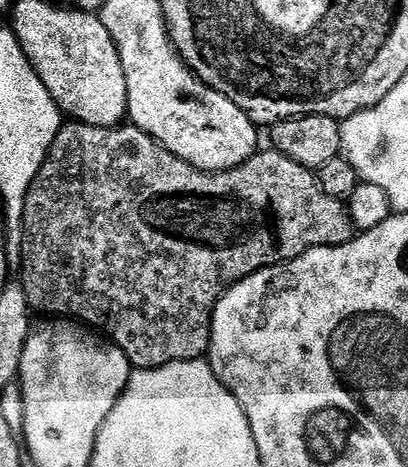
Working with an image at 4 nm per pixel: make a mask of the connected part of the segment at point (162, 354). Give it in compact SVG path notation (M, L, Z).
M68 121L54 137L54 145L48 150L46 161L28 190L24 206L24 236L18 245L24 268L18 282L24 286L26 301L33 312L41 311L44 317L59 317L79 321L89 329L103 333L126 353L133 368L145 371L158 369L178 361L204 359L212 336L212 318L218 301L226 292L246 277L279 263L289 263L294 257L302 257L312 247L337 247L354 238L354 222L345 200L335 199L320 184L317 172L290 161L281 155L276 146L269 151L257 150L242 165L229 171L199 171L194 165L174 157L161 143L151 139L145 131L131 125L119 127L95 127L85 123Z

